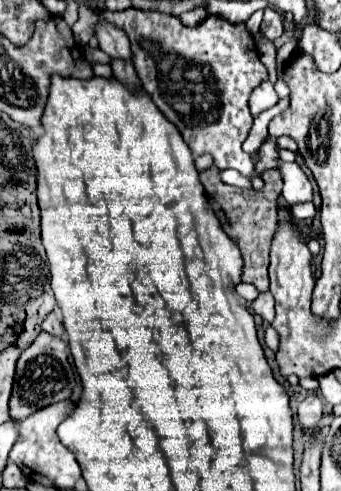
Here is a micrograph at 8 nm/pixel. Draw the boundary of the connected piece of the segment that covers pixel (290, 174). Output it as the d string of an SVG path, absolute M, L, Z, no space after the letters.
M280 162L278 166L282 178L284 178L284 188L282 188L282 198L288 204L298 204L298 202L312 202L312 184L306 178L306 174L300 170L296 162Z

